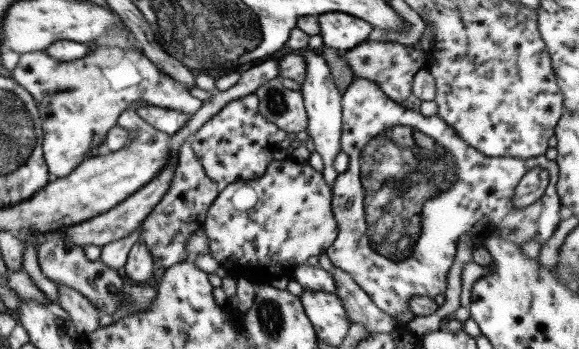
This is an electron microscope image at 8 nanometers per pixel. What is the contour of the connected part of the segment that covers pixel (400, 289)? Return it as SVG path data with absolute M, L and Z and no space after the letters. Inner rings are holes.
M355 77L353 83L348 85L348 88L342 91L342 132L341 132L341 148L345 154L349 156L349 168L347 172L339 174L335 179L332 189L332 209L339 227L339 233L335 241L326 249L325 253L332 261L334 267L338 267L353 277L357 285L369 295L369 298L391 317L399 317L402 313L410 310L409 299L415 296L426 296L430 299L437 299L440 294L446 295L447 291L447 274L449 268L455 259L457 251L457 243L459 237L465 234L471 234L471 230L475 228L475 224L479 224L481 220L487 222L485 225L484 236L495 234L495 230L499 228L501 236L507 241L522 244L526 241L538 241L543 245L561 223L560 206L562 202L557 194L557 181L559 181L559 167L556 161L549 161L546 155L539 157L531 157L531 159L515 159L515 157L486 157L479 150L467 145L462 137L446 122L438 116L438 114L425 116L421 112L409 110L403 107L400 103L393 101L388 95L383 93L383 90L374 82L362 77ZM533 168L544 169L549 175L549 184L543 197L539 197L535 204L525 207L525 209L515 209L513 207L513 195L517 185L521 179Z

